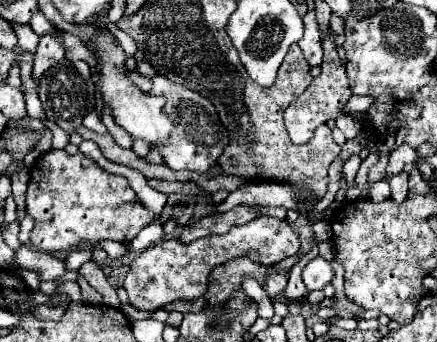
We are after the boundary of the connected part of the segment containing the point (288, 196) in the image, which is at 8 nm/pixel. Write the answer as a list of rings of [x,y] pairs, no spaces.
[[[248,183],[232,193],[228,193],[228,197],[214,205],[214,211],[230,211],[232,207],[240,205],[240,203],[248,203],[248,205],[274,205],[274,207],[284,207],[284,209],[296,209],[298,203],[298,195],[294,193],[294,189],[290,185],[276,185],[276,183]]]

